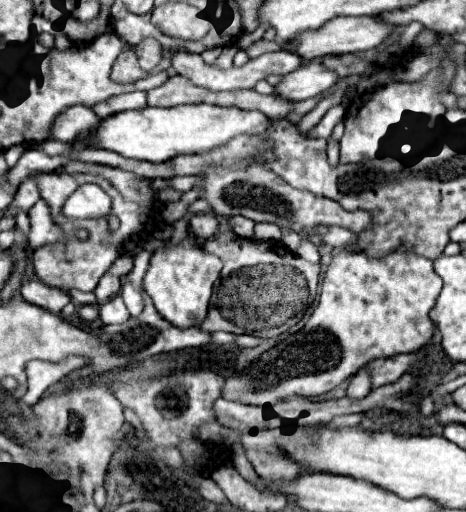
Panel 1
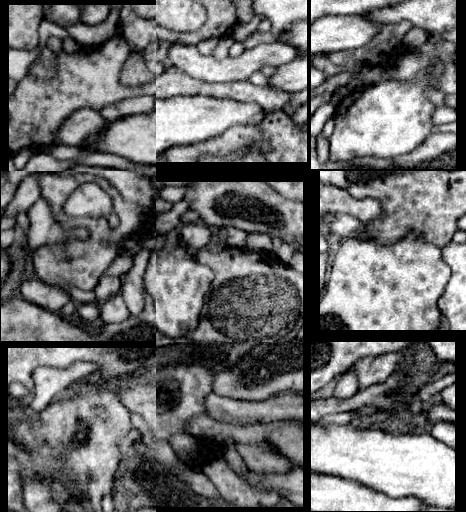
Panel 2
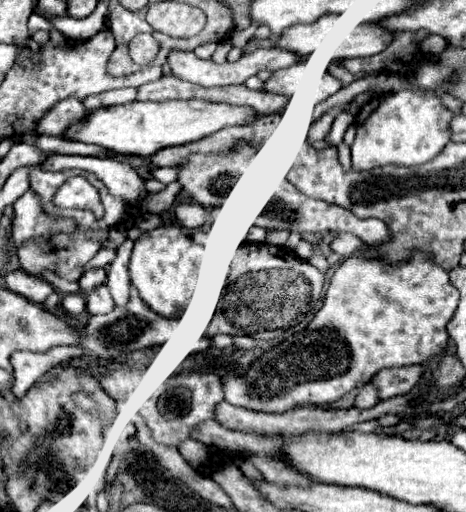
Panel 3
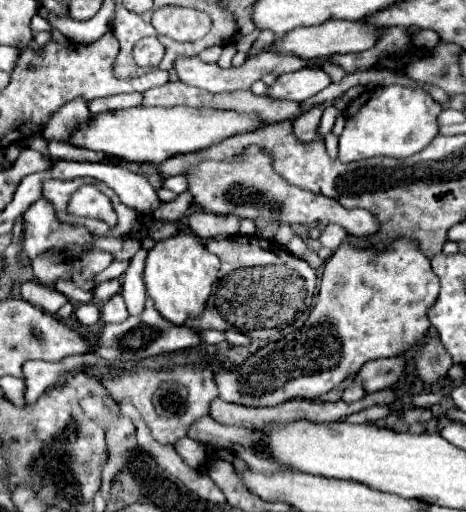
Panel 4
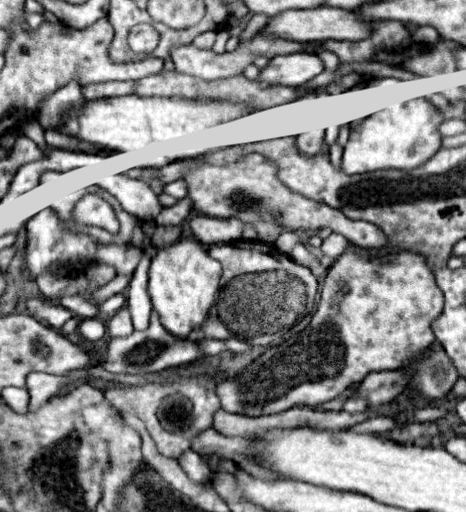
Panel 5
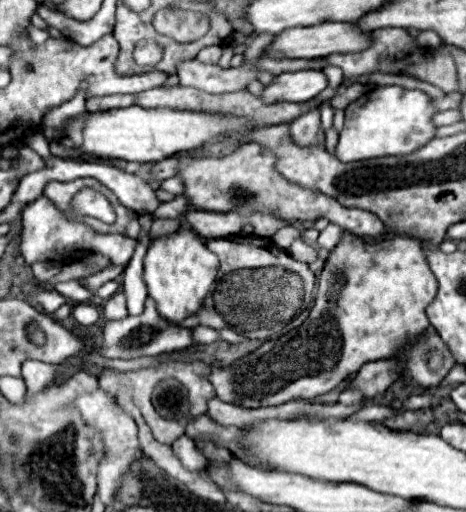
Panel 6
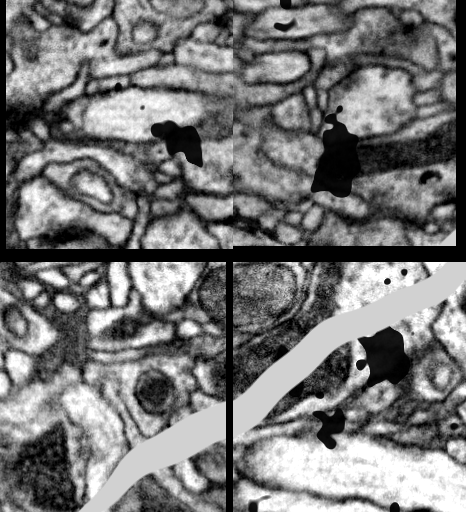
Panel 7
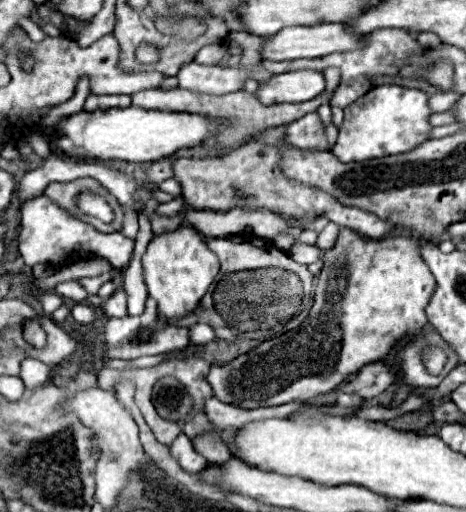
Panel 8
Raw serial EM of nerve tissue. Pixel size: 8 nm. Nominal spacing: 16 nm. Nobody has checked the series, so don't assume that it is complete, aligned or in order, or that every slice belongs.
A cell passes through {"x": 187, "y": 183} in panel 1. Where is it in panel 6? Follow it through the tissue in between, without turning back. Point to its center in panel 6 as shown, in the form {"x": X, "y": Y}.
{"x": 176, "y": 186}

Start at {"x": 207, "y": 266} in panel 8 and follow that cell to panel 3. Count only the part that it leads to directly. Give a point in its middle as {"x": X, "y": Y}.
{"x": 166, "y": 265}

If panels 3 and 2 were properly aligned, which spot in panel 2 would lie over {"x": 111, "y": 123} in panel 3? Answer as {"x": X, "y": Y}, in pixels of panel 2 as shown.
{"x": 128, "y": 133}

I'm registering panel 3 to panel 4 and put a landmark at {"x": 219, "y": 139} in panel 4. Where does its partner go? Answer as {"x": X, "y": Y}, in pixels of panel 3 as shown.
{"x": 208, "y": 132}

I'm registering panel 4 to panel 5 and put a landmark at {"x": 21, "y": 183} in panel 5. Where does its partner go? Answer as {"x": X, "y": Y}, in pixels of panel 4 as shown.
{"x": 24, "y": 192}

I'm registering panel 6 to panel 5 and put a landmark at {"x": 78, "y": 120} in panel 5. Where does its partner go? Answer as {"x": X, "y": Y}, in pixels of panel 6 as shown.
{"x": 82, "y": 132}

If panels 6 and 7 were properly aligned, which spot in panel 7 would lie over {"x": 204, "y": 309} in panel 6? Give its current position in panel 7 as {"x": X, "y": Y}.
{"x": 190, "y": 304}

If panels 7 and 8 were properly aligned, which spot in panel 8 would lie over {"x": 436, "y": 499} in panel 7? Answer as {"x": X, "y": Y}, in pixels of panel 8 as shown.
{"x": 431, "y": 486}

